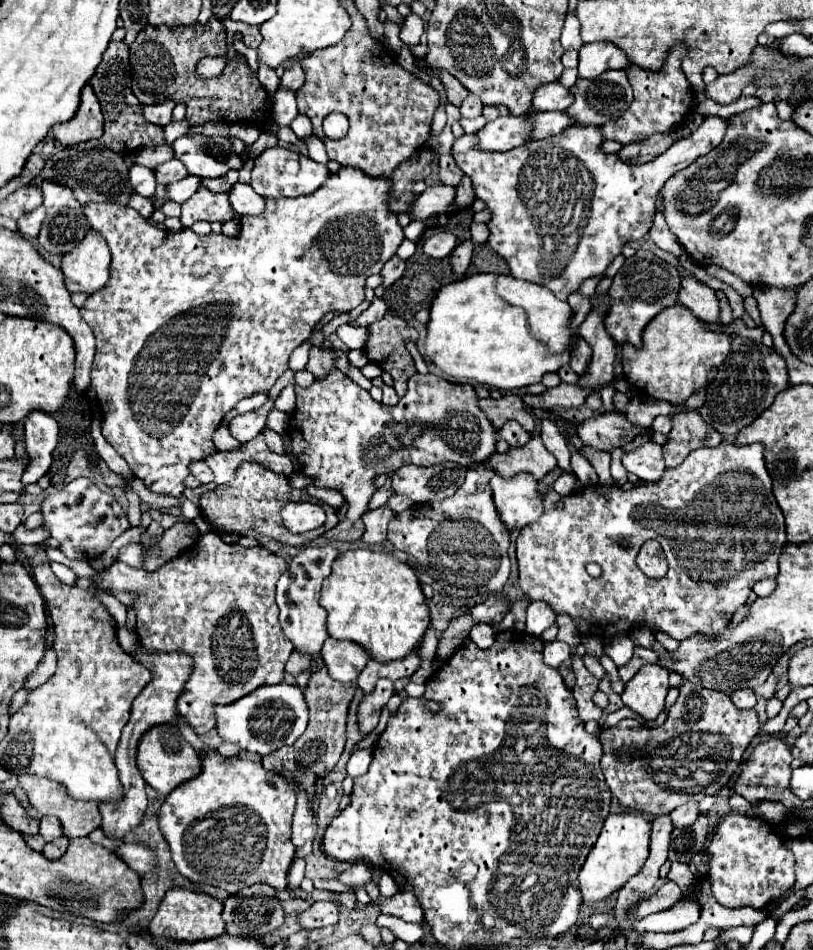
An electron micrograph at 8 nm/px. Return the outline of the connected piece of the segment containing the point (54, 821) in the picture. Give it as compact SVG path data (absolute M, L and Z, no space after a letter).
M44 816L40 820L40 836L44 836L46 842L50 842L54 838L60 838L62 836L62 824L58 822L58 818Z

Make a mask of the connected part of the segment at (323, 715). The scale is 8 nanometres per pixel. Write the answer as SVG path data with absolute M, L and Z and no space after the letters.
M326 666L312 672L312 676L304 688L304 696L306 696L306 702L310 708L310 724L308 724L306 732L302 734L302 738L298 738L298 742L294 742L294 746L288 746L288 748L276 750L274 754L262 756L262 766L272 772L308 770L308 772L314 772L316 776L328 774L340 760L340 754L346 744L346 716L348 716L348 706L354 698L354 690L356 690L356 684L352 684L352 682L332 680Z

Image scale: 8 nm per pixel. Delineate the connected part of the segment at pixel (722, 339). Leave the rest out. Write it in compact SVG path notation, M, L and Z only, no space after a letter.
M678 304L656 314L644 328L644 346L638 350L630 344L622 346L622 364L628 382L642 394L666 400L672 406L684 404L694 390L706 386L708 370L724 362L730 352L730 336L706 330L704 322L686 306Z

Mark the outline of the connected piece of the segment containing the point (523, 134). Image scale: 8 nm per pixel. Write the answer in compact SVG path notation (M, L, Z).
M502 116L488 122L480 132L480 148L482 150L498 150L506 152L518 146L524 146L532 136L532 122L524 116Z

